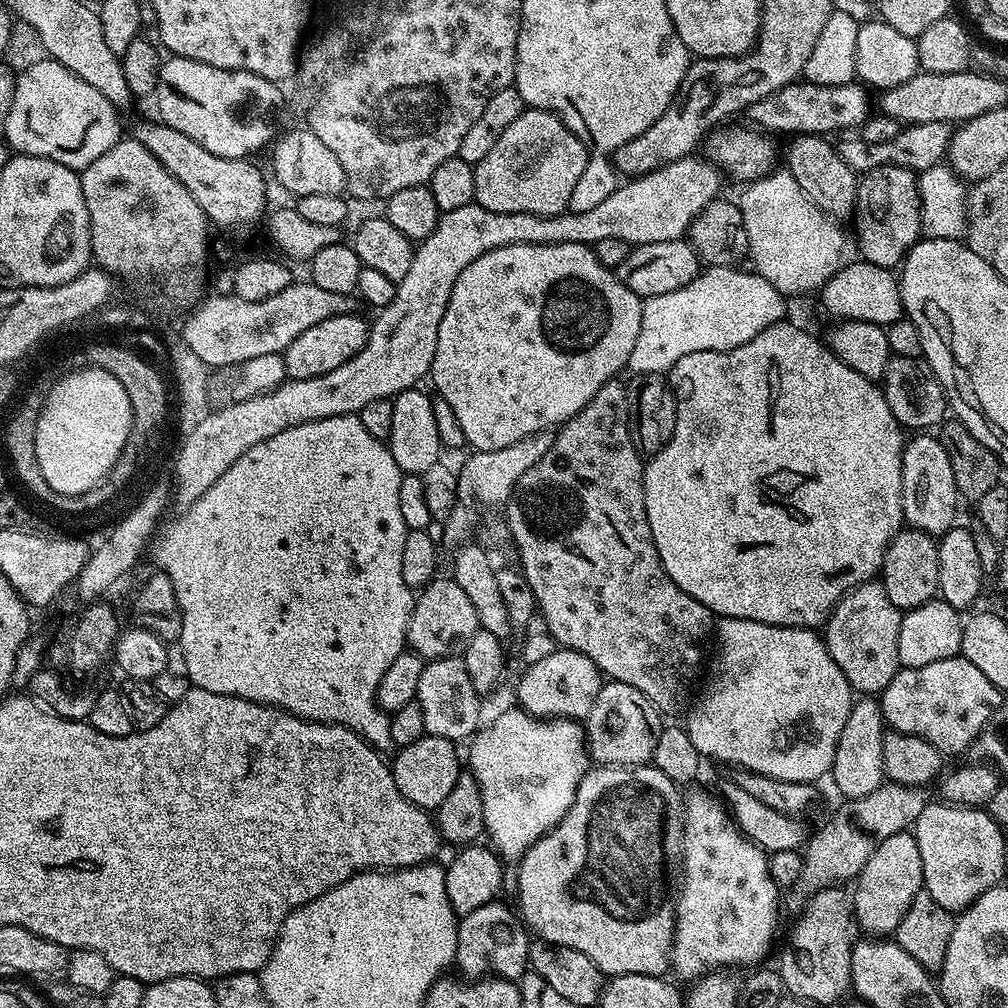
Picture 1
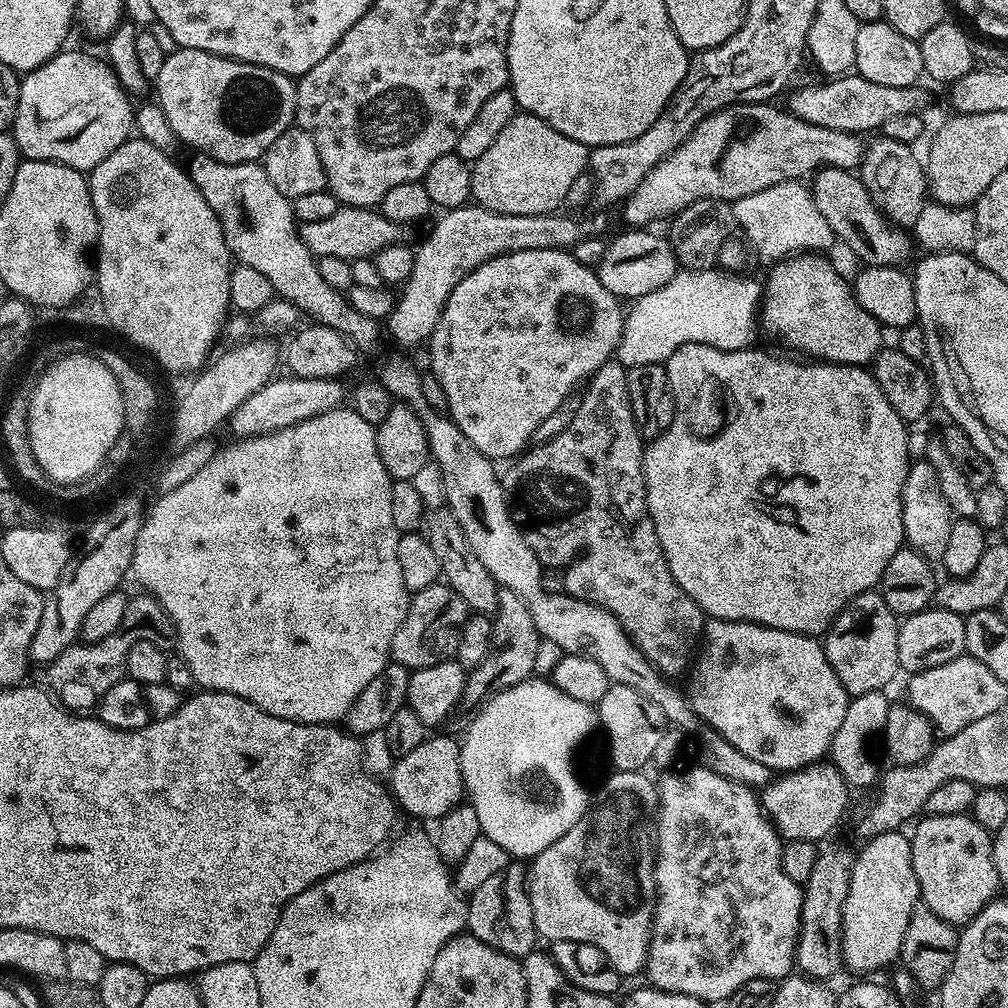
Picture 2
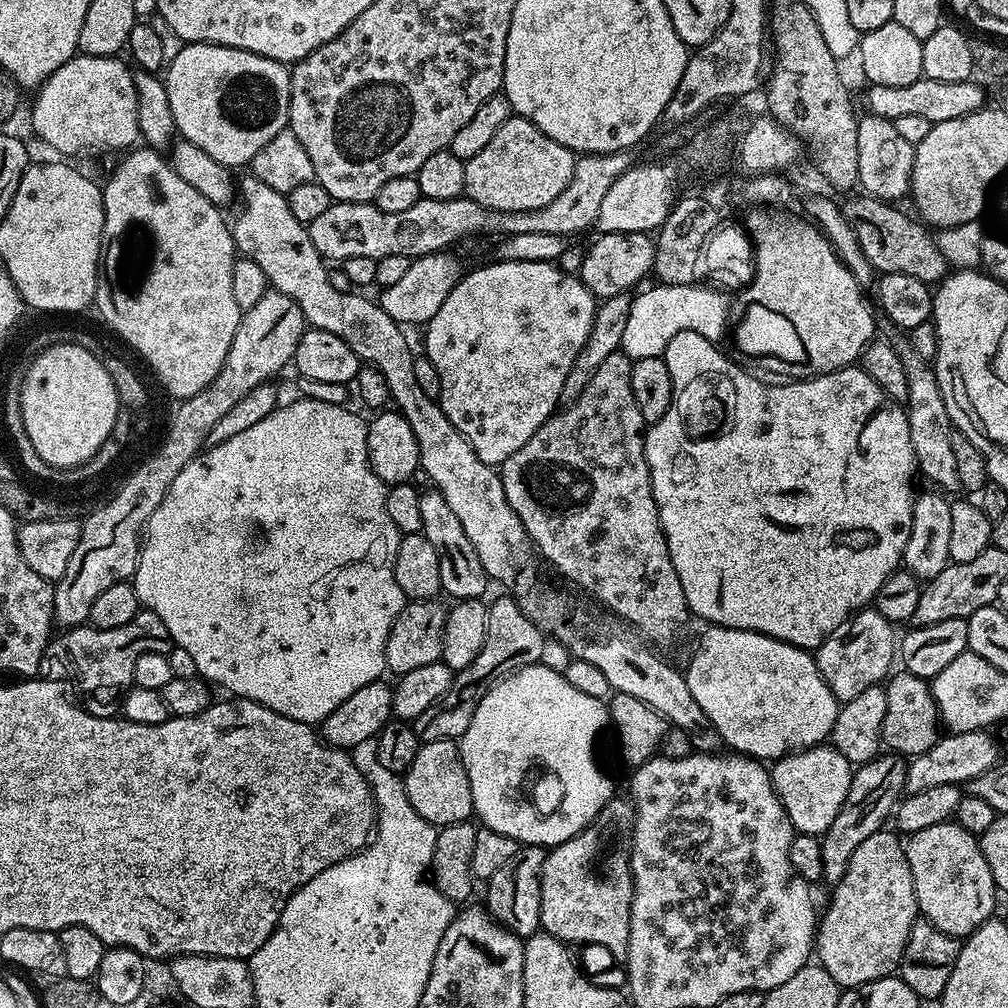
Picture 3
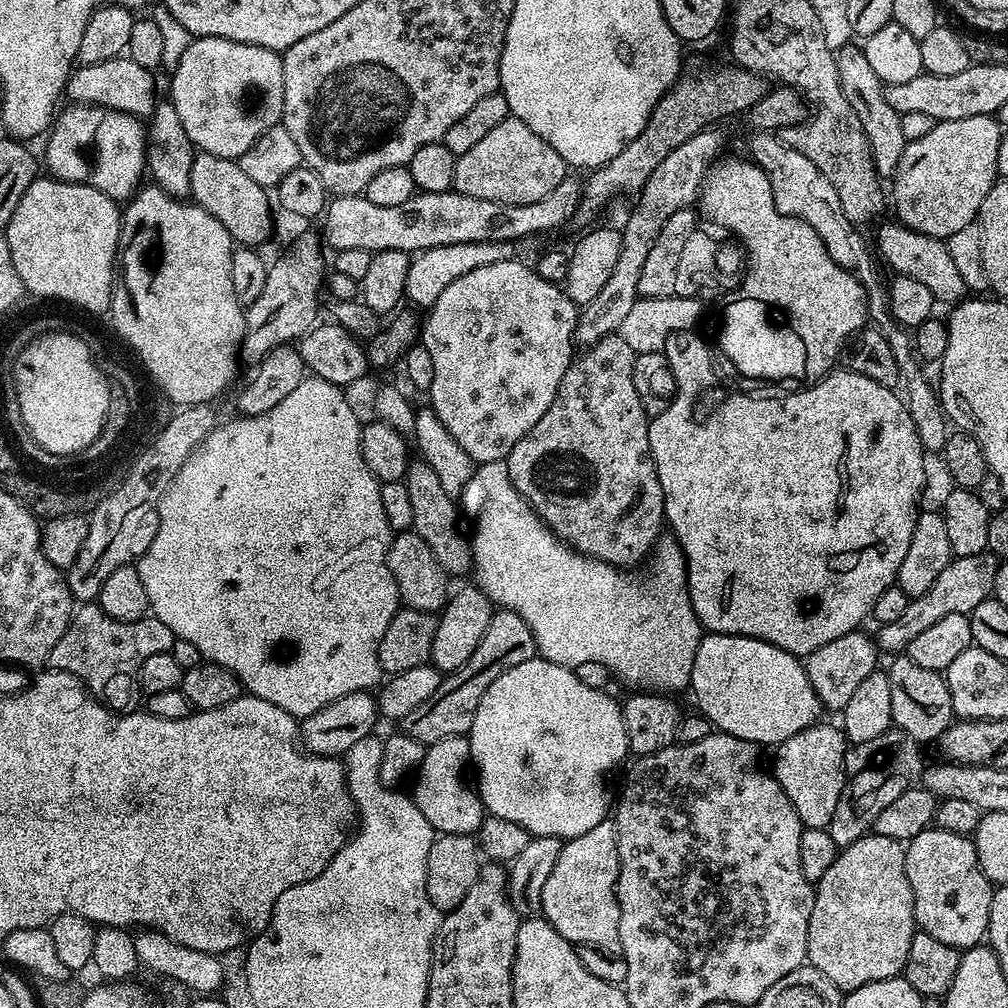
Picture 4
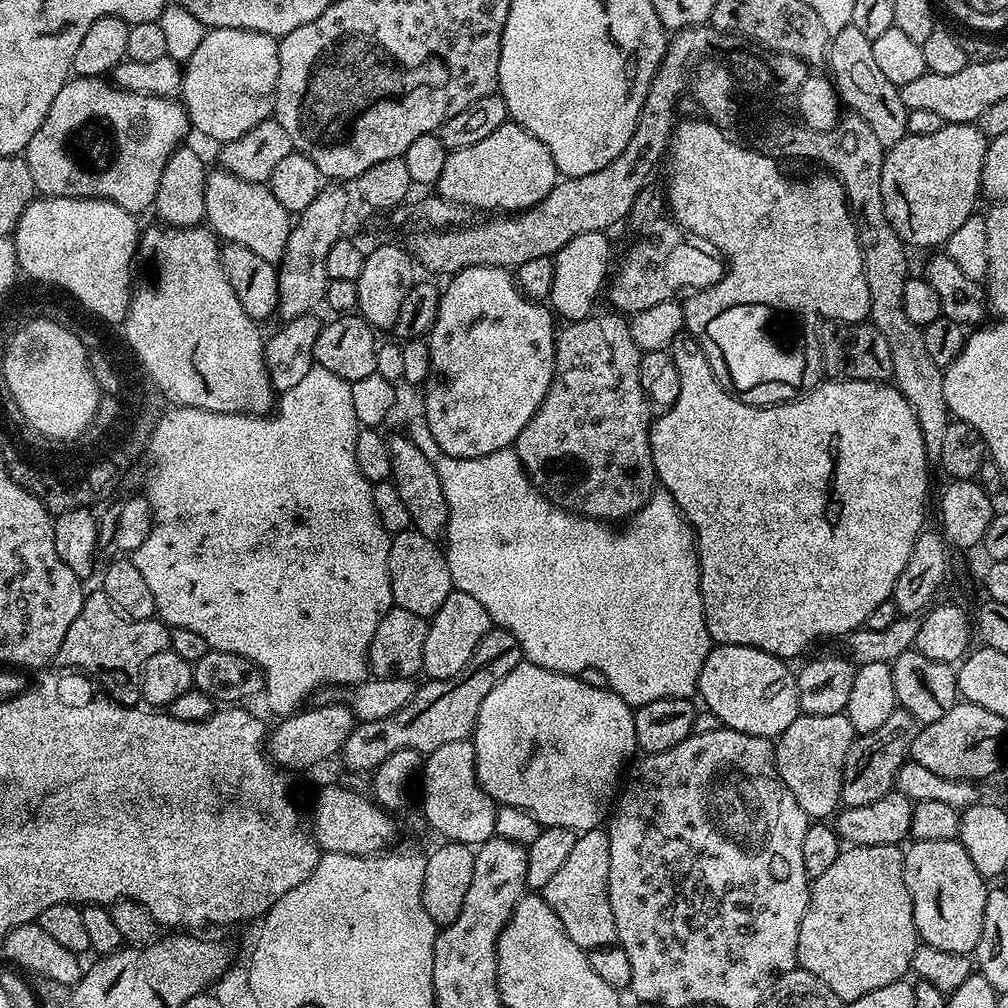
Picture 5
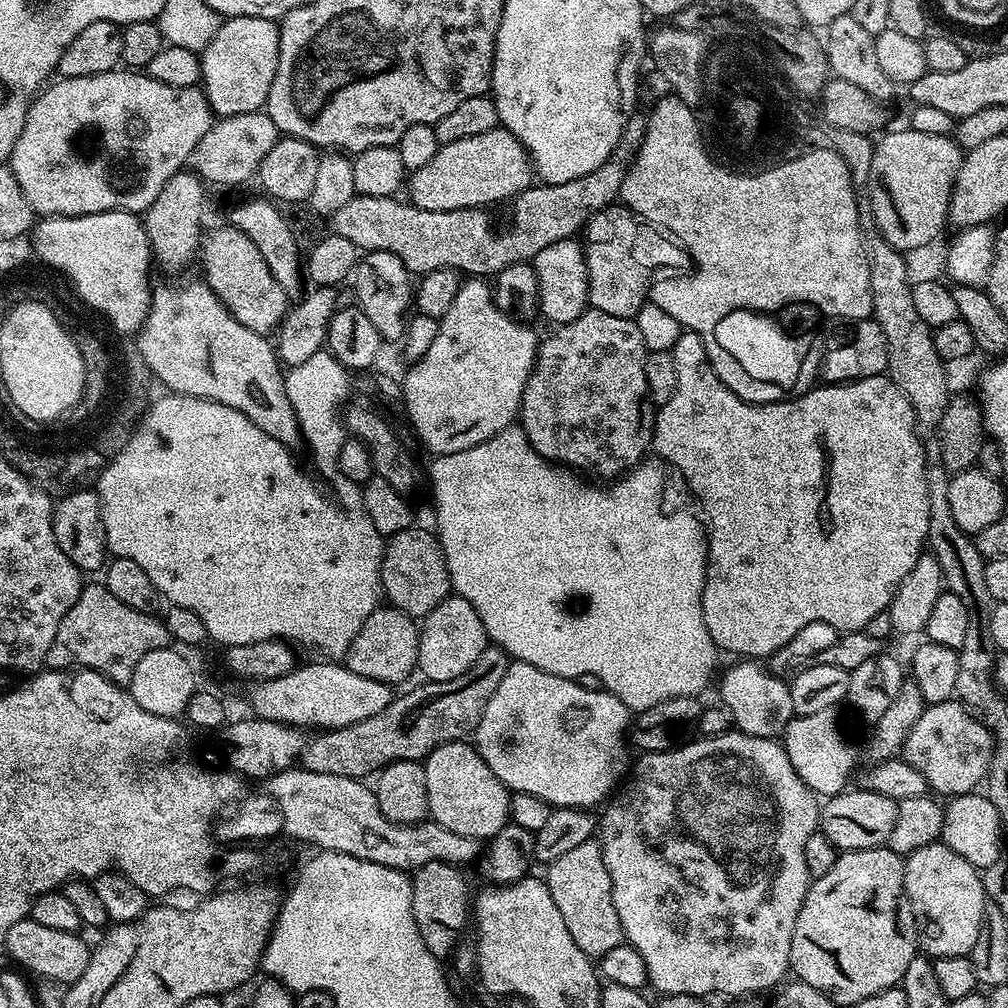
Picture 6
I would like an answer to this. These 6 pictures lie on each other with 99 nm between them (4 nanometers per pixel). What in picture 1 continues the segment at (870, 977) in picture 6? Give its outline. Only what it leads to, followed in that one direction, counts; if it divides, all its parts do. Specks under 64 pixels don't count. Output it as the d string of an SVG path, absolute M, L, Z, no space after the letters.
M911 831L899 832L874 854L870 854L870 862L862 866L860 875L854 881L854 920L861 933L872 938L888 938L895 933L898 922L902 922L902 914L910 910L910 902L922 891L924 875L922 874L922 854L918 854L918 842Z

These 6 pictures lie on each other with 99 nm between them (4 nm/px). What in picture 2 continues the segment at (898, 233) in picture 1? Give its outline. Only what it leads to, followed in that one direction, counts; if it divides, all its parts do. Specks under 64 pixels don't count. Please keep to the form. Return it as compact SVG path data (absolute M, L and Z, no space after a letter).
M882 134L872 139L867 141L864 160L858 169L860 181L866 186L877 210L887 218L889 224L905 230L915 229L918 214L922 214L929 195L925 165L916 161L911 144L894 142L894 138L886 138Z

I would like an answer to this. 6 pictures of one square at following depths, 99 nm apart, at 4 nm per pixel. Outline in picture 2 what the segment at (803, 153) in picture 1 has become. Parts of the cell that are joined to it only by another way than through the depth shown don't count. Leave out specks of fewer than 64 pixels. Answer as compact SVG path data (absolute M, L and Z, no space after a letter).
M820 167L811 177L810 191L814 198L814 206L818 206L822 218L830 222L833 237L839 243L841 240L861 260L861 265L900 266L905 263L903 260L911 254L912 248L914 249L909 233L888 223L887 218L877 210L876 203L872 201L872 196L855 171Z

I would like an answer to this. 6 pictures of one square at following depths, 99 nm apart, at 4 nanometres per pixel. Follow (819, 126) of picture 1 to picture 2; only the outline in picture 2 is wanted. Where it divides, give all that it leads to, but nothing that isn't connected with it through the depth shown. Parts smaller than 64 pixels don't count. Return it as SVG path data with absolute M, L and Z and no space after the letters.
M845 74L825 79L823 82L825 84L808 84L805 88L793 87L787 93L787 111L802 122L810 122L814 126L865 134L864 132L875 133L883 129L889 118L915 112L923 113L928 104L927 90L916 84L882 86L879 82L870 82L870 78L862 78L858 74Z

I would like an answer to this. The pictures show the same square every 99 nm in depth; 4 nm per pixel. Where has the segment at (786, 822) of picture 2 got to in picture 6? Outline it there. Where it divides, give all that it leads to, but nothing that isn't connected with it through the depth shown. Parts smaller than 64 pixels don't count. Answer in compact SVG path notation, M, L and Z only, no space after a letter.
M836 708L818 710L818 714L796 716L782 733L784 752L790 758L790 766L802 778L802 782L817 797L836 796L849 787L848 775L858 760L858 752L852 749L852 740L840 725Z

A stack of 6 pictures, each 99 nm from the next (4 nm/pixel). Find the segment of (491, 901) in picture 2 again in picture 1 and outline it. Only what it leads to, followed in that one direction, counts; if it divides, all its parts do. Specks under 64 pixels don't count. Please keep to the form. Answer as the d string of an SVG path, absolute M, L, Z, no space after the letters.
M493 902L486 906L478 906L478 910L470 910L459 921L458 946L456 947L455 967L461 968L463 975L468 978L499 978L501 980L519 981L525 972L529 971L528 946L530 932L522 923L521 917L512 912L501 902Z

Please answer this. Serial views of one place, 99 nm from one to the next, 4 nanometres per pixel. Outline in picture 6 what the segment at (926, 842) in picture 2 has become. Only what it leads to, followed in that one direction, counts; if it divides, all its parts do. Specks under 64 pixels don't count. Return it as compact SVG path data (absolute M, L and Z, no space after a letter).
M942 842L931 844L930 846L922 846L922 850L914 850L904 860L904 893L908 895L908 905L912 907L912 913L916 919L916 930L918 933L918 944L921 949L929 957L937 956L968 956L972 951L974 942L978 942L978 930L982 926L982 918L984 917L984 906L986 903L986 893L984 891L984 882L981 873L970 862L966 862L966 858L962 858L958 854L954 854L954 850L950 850Z

